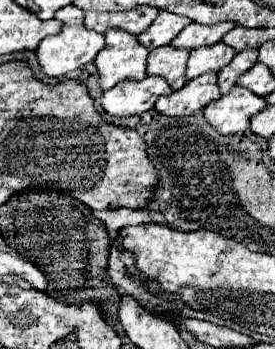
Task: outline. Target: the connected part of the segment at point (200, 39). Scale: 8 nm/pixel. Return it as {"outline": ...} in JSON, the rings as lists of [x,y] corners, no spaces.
{"outline":[[[230,21],[218,23],[218,25],[194,25],[194,23],[190,23],[188,27],[184,27],[176,35],[176,39],[170,45],[174,45],[176,49],[186,49],[186,51],[198,49],[198,47],[204,47],[204,45],[214,45],[234,27],[236,25],[230,23]]]}

